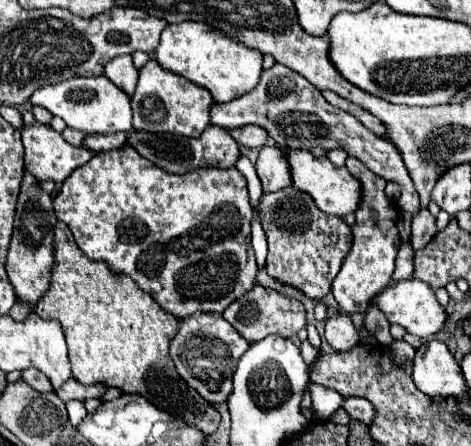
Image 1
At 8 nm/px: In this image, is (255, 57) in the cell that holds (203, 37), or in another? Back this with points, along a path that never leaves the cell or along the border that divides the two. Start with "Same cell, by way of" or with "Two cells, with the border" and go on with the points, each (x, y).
Same cell, by way of (226, 67)

